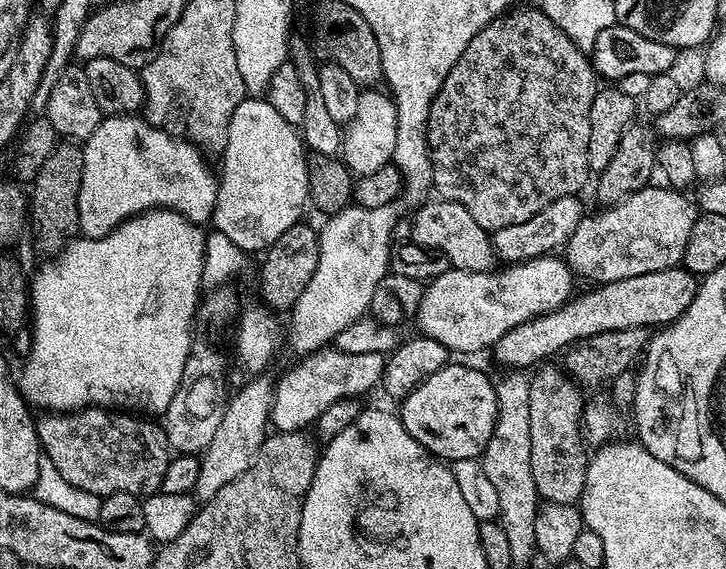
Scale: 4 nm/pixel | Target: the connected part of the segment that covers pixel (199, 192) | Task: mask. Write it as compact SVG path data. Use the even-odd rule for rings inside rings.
M133 114L131 116L104 116L101 119L100 125L94 130L94 134L90 134L90 138L83 141L82 147L84 149L84 165L82 166L82 182L78 190L76 209L78 210L78 218L80 219L79 231L85 237L94 239L109 236L123 220L128 220L132 216L138 216L141 212L148 211L149 208L162 207L170 208L173 212L181 212L191 224L204 226L211 221L212 212L216 208L216 196L220 193L218 176L215 171L212 173L211 166L204 161L205 153L197 148L195 144L191 144L189 140L182 140L179 136L172 136L168 132L163 132L161 128L155 128L152 124L149 124L147 119Z

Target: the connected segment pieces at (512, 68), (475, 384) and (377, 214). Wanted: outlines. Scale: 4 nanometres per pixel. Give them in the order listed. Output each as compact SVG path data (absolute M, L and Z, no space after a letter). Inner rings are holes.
M513 7L504 12L498 18L494 18L466 46L462 58L454 62L450 74L444 76L442 86L430 106L428 115L428 149L432 155L432 183L435 191L443 199L458 202L458 206L466 206L474 222L478 226L487 228L489 233L495 234L499 228L514 226L518 222L526 222L538 214L550 202L558 198L575 196L581 190L580 187L590 180L590 169L588 166L588 151L590 150L590 106L594 102L598 91L598 80L594 75L594 69L589 57L581 52L575 42L559 28L555 22L544 15L539 7L519 8Z
M449 362L445 368L438 370L438 374L430 374L426 382L422 382L410 395L404 397L398 415L410 435L441 461L474 460L490 442L490 434L496 425L498 404L495 383L491 379L488 381L486 373L479 372L476 368L467 368L464 364Z
M387 204L377 208L349 206L341 212L329 215L324 220L324 228L319 229L320 249L318 250L318 270L314 270L314 278L302 290L302 298L292 307L290 319L286 324L286 340L294 351L299 354L318 352L321 348L331 345L336 336L350 322L360 319L371 309L374 290L378 290L378 282L388 275L392 260L392 231L396 228L396 204Z

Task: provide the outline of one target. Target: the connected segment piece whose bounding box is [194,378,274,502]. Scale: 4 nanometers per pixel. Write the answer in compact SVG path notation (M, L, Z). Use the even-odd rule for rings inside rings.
M252 378L248 385L240 393L233 395L224 407L222 422L218 426L214 438L210 438L210 446L205 448L200 462L200 473L198 482L194 489L197 501L203 502L214 498L226 482L234 482L238 474L242 474L254 461L258 450L262 446L265 436L270 432L270 421L272 418L272 397L274 395L274 384L270 379Z

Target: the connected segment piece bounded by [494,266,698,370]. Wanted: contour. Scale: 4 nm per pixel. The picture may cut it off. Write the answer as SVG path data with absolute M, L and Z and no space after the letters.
M677 266L666 270L654 270L654 274L638 274L638 278L622 278L618 282L609 284L598 284L589 287L589 292L584 292L580 297L569 299L568 303L562 308L549 312L547 316L536 316L531 322L518 326L510 330L494 345L494 353L502 363L508 364L512 370L528 370L533 366L539 365L548 356L551 348L563 349L571 346L578 340L586 339L590 335L602 334L604 331L630 330L638 328L641 330L659 329L661 326L673 324L681 314L694 302L698 287L697 277L693 276L687 268Z

